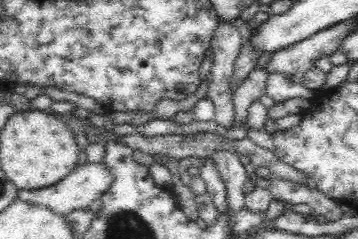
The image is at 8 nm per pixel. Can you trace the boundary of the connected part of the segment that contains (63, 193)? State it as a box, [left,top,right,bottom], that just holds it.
[16,162,112,216]

